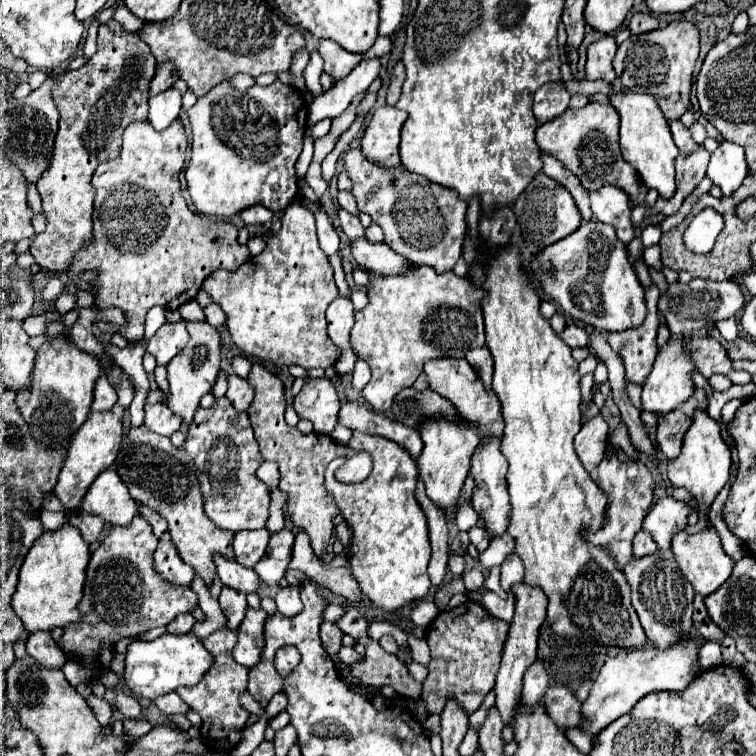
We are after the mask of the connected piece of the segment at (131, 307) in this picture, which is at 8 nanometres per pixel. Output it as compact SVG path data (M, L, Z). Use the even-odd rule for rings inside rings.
M179 119L173 121L165 131L155 131L149 121L131 123L131 127L127 127L125 133L123 133L123 147L121 147L119 157L113 159L113 161L101 163L101 165L95 169L95 173L93 173L93 181L91 181L91 183L93 183L93 187L95 187L95 191L97 191L97 195L95 195L95 213L93 213L95 241L93 241L93 245L89 245L85 251L79 251L79 253L75 255L75 265L73 265L71 271L69 271L69 279L79 277L79 275L83 275L85 271L99 271L97 279L85 281L85 283L75 281L75 287L77 287L79 291L89 291L89 293L93 291L99 309L107 309L107 307L115 307L115 305L117 305L117 307L121 307L121 309L125 311L125 315L127 315L127 319L129 319L129 325L127 325L125 329L121 329L121 335L123 335L127 341L141 341L141 339L143 339L145 315L147 315L147 311L149 311L151 307L155 307L155 305L165 305L165 309L179 309L181 305L185 305L185 303L189 303L191 299L195 299L197 291L201 289L201 283L203 283L205 277L211 275L215 269L221 267L221 269L235 271L235 269L239 269L239 267L249 259L247 247L243 247L243 245L237 243L237 227L235 227L233 223L205 219L205 217L193 213L193 211L187 207L185 199L181 197L181 191L179 191L179 171L181 171L181 167L185 165L185 149L187 149L187 135L185 135L185 129L183 129L183 125L181 125Z

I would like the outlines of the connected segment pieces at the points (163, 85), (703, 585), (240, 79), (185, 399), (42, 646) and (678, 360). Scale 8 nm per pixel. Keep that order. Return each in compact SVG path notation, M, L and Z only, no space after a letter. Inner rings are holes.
M173 63L159 65L157 71L155 71L155 77L149 83L149 95L155 97L157 93L163 93L163 91L171 89L175 81L177 81L177 71L175 71Z
M707 527L699 533L687 533L687 531L679 531L675 537L673 537L673 543L671 543L671 551L675 555L675 561L679 563L679 569L683 571L683 575L689 579L689 583L693 585L693 589L701 595L701 597L707 597L711 593L715 593L731 575L733 571L733 561L731 557L723 551L721 547L721 541L719 541L719 535L713 527Z
M237 73L237 75L233 75L231 79L229 79L229 83L235 87L235 89L249 89L255 81L253 81L253 77L251 75L245 75L245 73Z
M187 323L187 329L189 329L189 335L191 335L191 341L167 365L167 373L169 373L167 407L183 419L183 429L191 427L191 421L195 417L195 411L199 409L201 397L207 395L213 389L213 385L217 381L217 375L221 371L221 367L219 367L219 363L221 363L221 343L219 343L217 329L207 325L207 323Z
M43 631L29 635L27 653L47 669L61 669L67 661L61 647L53 641L53 637L49 633L43 633Z
M669 341L667 345L663 345L659 349L659 355L655 359L653 371L649 373L645 385L643 385L643 397L641 397L641 405L643 411L651 411L655 415L667 415L667 411L673 411L675 407L679 407L685 399L691 397L695 385L691 381L691 371L695 369L689 361L689 353L683 351L683 341Z

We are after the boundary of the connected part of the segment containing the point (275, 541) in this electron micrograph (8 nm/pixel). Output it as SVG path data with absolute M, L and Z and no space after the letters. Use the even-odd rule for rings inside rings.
M281 529L271 535L271 541L267 545L267 553L263 559L253 567L259 579L265 585L279 585L283 579L287 565L291 561L291 551L293 551L293 533L289 529Z

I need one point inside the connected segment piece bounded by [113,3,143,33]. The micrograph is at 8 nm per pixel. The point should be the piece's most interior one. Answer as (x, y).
(122, 15)

